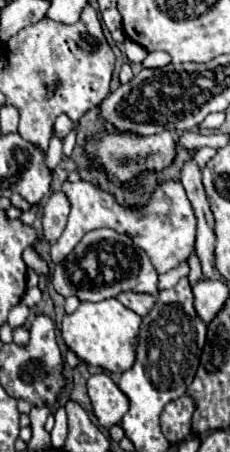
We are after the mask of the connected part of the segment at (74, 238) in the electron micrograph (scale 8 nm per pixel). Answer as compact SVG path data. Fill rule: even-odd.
M68 180L62 184L62 192L66 194L70 202L70 216L68 224L58 238L56 244L50 248L52 262L62 262L74 246L80 242L80 238L96 228L112 228L118 234L128 234L136 246L140 246L152 260L154 268L158 272L168 272L176 268L182 262L188 262L194 240L196 240L196 216L192 210L192 204L188 202L188 196L184 194L184 188L180 182L166 182L158 186L152 200L142 208L122 208L114 202L114 198L100 188L88 184L88 182L76 182L70 184Z

